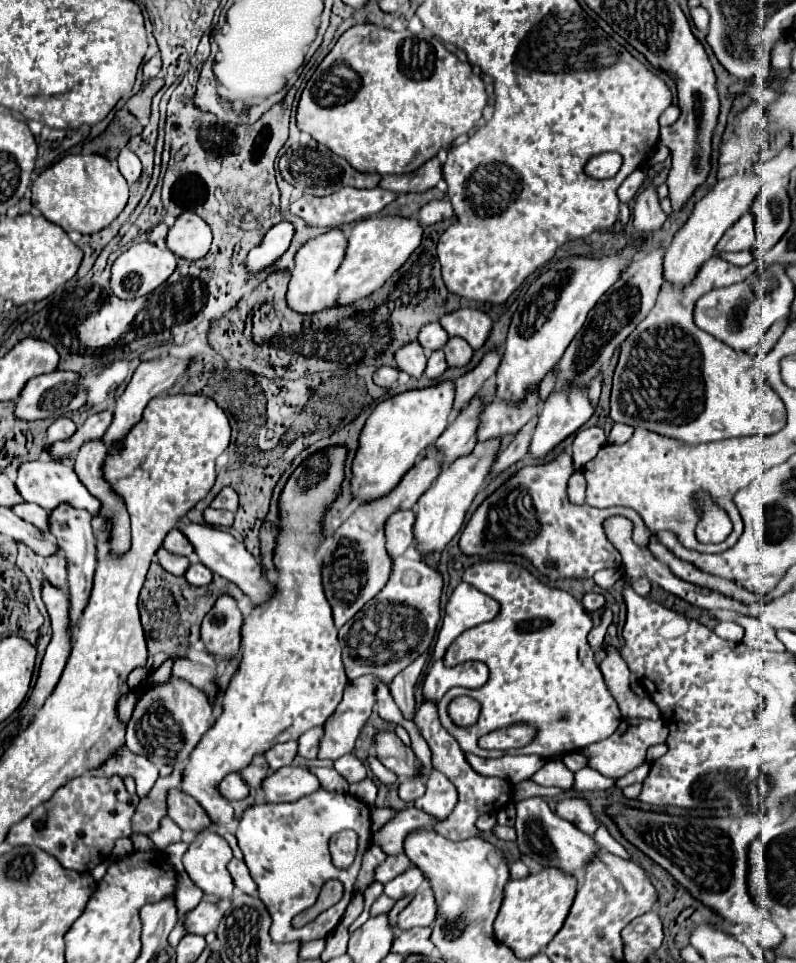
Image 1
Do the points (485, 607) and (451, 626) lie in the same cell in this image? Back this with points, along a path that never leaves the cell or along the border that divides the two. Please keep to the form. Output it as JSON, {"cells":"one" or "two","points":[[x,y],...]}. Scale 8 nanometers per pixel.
{"cells":"one","points":[[466,613]]}

